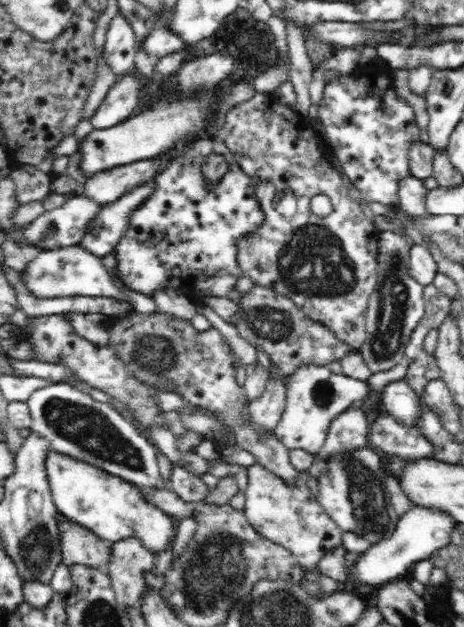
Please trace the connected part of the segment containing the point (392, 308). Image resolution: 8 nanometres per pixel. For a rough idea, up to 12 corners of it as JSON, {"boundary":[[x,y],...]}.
{"boundary":[[407,236],[378,237],[359,348],[373,374],[404,362],[424,315]]}

